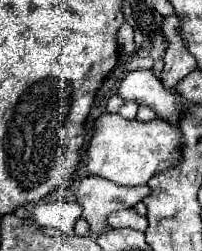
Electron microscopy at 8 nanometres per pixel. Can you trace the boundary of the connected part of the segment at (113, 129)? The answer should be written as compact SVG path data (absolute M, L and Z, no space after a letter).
M103 113L93 123L93 137L85 151L85 171L123 187L145 185L157 171L165 171L177 163L179 147L179 129L163 119L141 123L137 119L129 121L121 115Z

